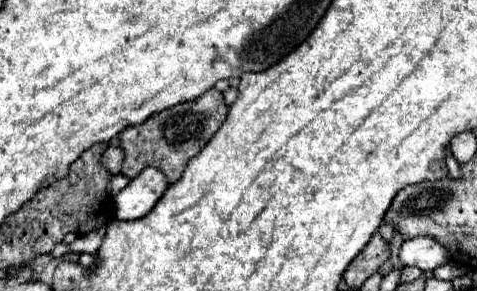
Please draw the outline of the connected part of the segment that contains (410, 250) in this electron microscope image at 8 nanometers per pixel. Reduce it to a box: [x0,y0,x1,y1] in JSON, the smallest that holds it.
[400,237,450,271]

